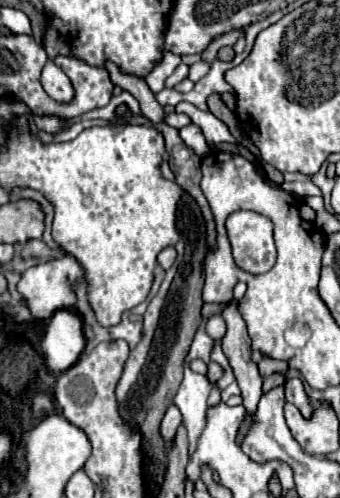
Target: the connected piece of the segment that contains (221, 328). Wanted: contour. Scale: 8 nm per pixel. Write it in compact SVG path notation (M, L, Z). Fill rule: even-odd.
M210 316L206 322L206 332L208 336L212 336L214 340L222 340L224 332L226 332L226 324L222 316Z

